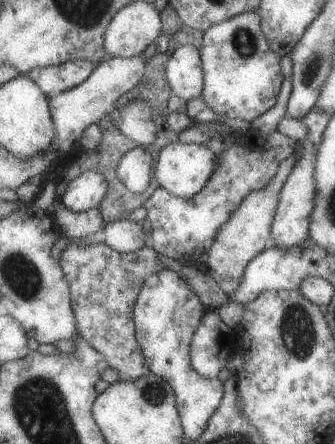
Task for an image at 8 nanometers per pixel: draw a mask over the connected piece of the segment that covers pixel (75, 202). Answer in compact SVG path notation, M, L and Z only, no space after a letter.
M87 170L68 184L60 200L73 212L82 213L99 208L109 188L110 184L103 173Z

